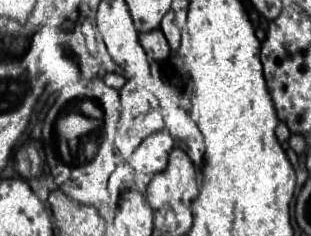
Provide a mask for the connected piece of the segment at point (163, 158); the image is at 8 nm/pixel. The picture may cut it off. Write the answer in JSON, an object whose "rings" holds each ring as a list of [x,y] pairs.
{"rings":[[[154,132],[134,150],[130,166],[142,174],[158,174],[168,164],[168,154],[172,148],[174,140],[168,132]]]}

